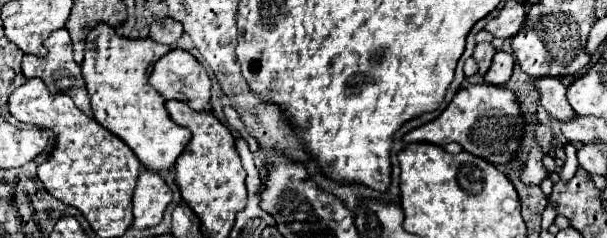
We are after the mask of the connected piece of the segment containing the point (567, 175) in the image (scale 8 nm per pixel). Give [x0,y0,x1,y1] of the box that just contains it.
[560,144,578,180]

